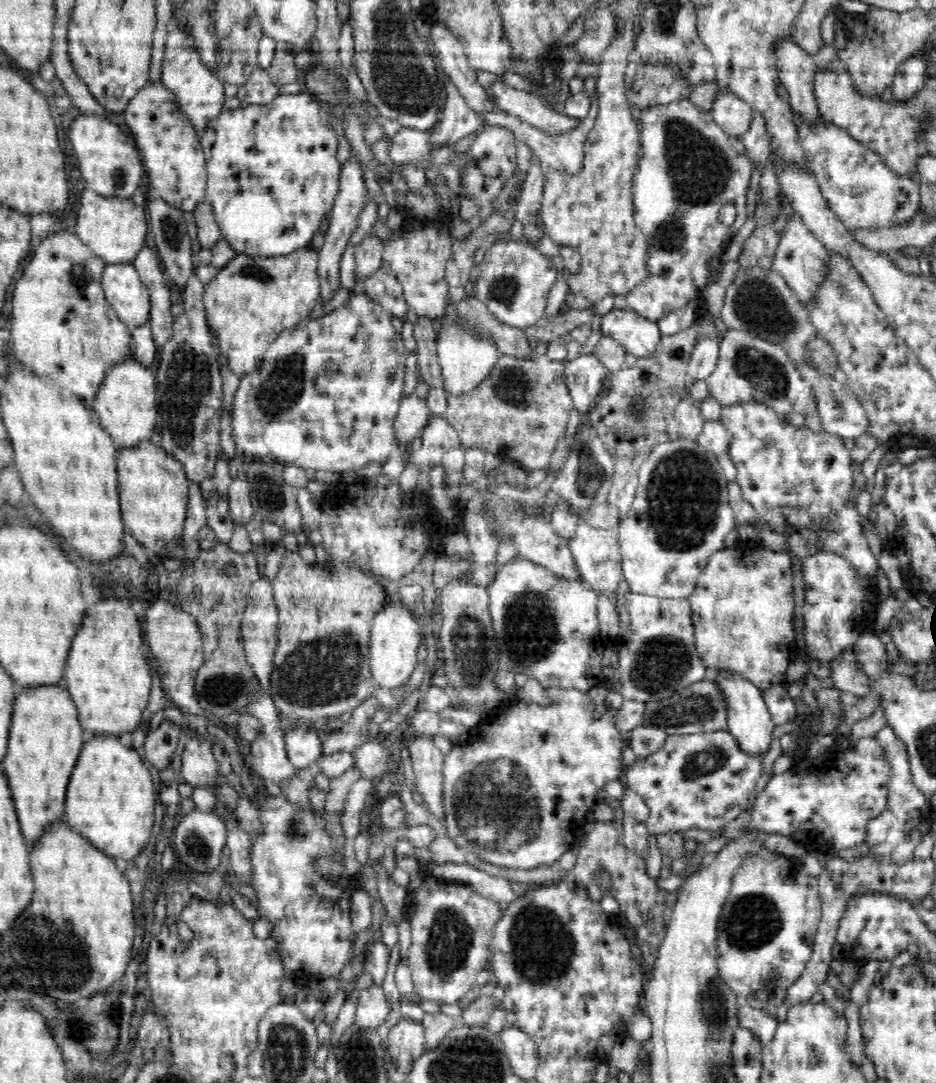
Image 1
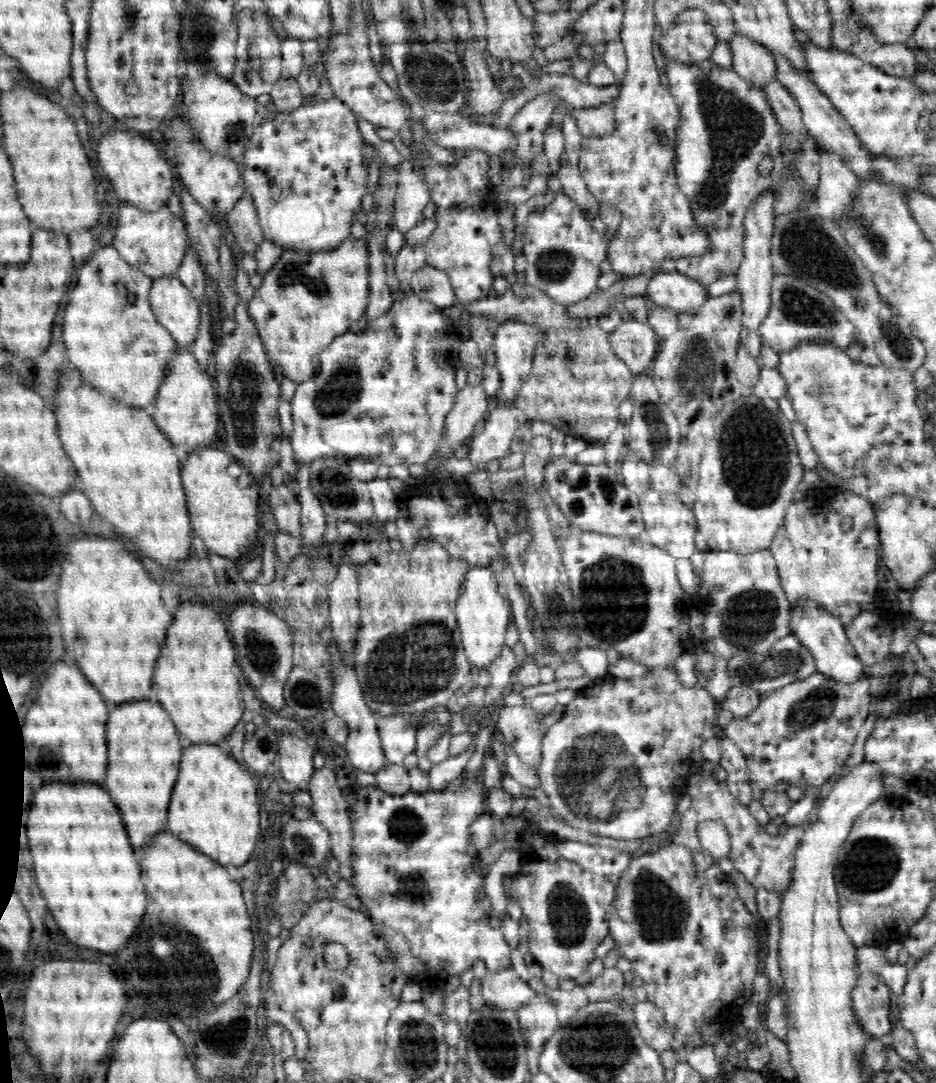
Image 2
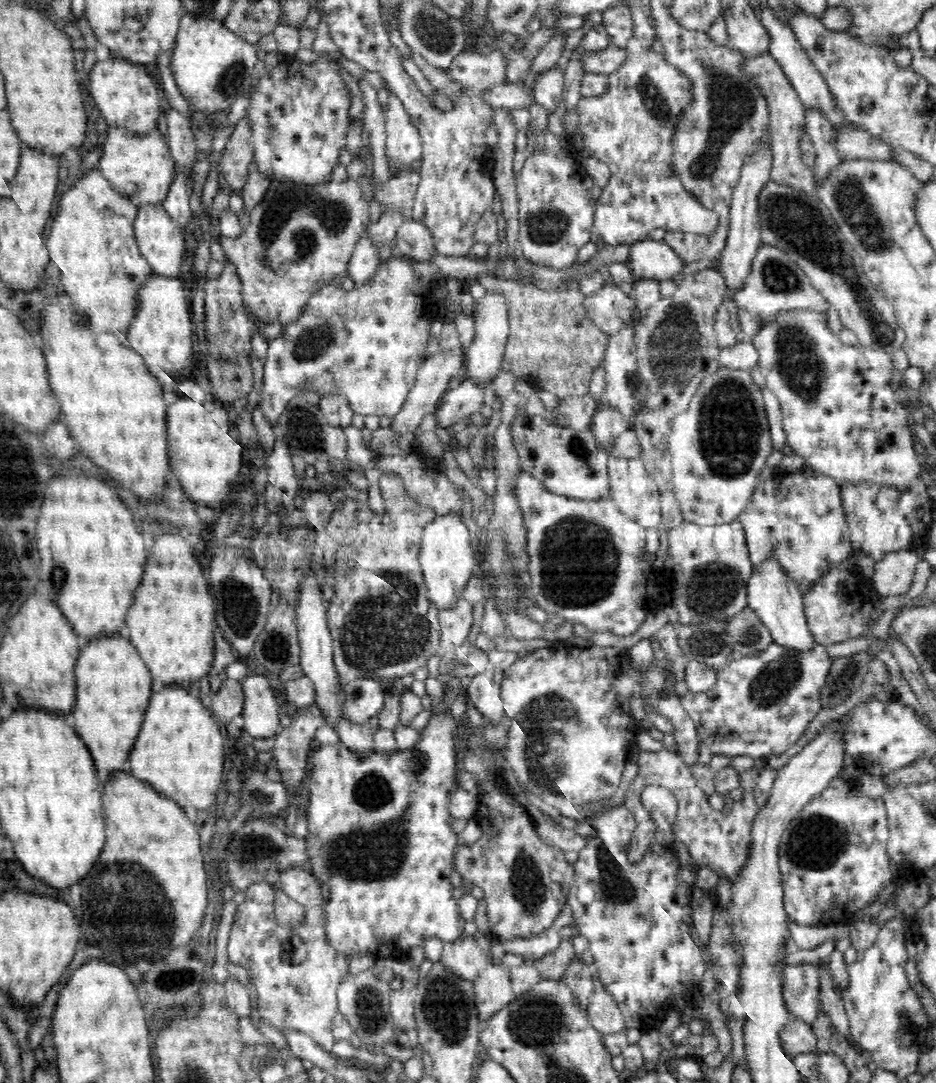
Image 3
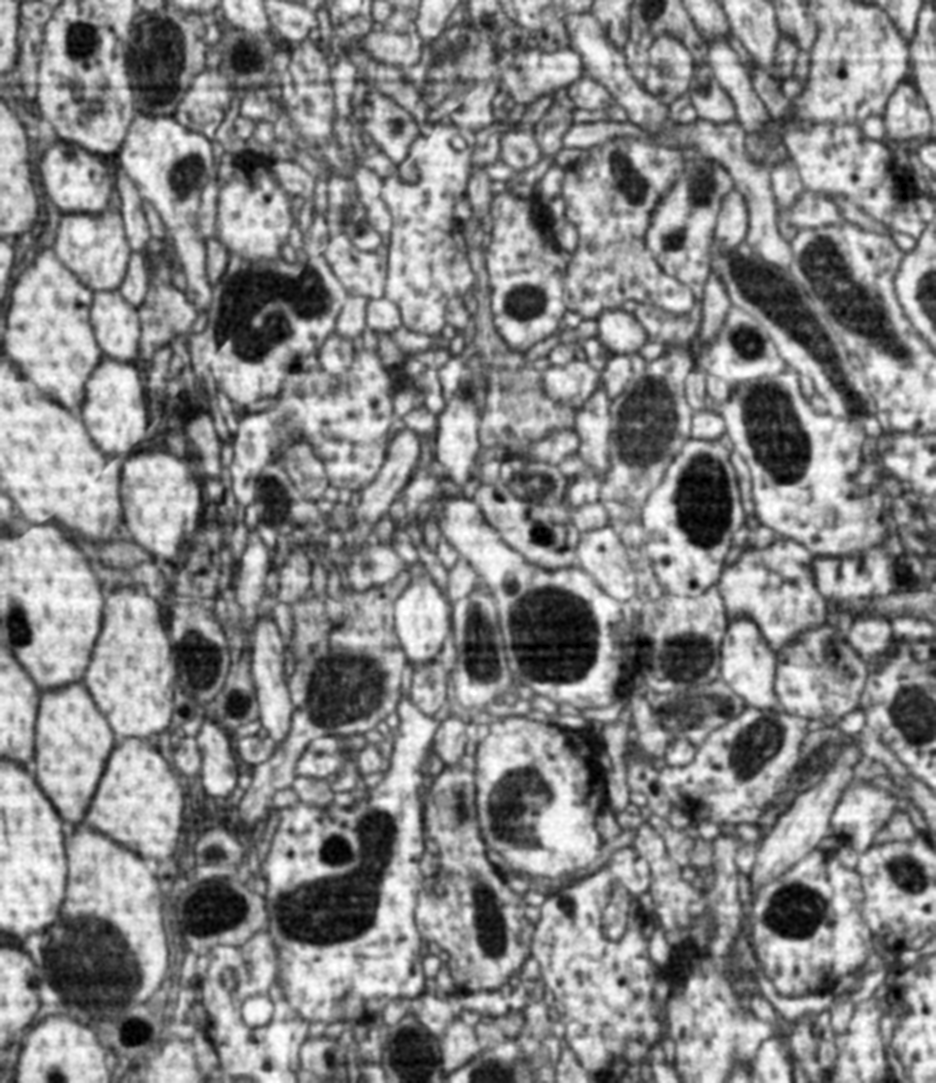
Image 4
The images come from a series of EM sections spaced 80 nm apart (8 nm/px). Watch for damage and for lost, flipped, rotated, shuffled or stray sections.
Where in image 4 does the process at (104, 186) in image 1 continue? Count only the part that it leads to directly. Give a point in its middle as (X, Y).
(76, 181)

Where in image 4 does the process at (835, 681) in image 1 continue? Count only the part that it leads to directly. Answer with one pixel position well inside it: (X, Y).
(869, 637)

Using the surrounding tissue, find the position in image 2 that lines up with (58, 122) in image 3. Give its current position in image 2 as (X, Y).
(64, 196)

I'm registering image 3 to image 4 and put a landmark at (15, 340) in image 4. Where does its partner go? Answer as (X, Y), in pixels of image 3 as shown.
(56, 251)

